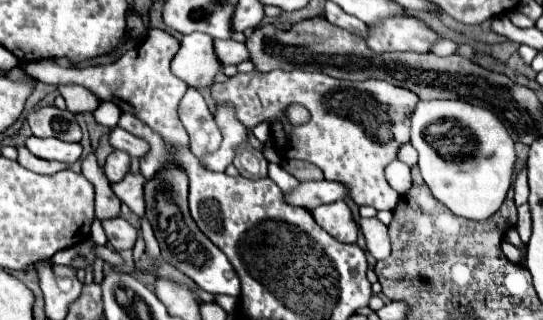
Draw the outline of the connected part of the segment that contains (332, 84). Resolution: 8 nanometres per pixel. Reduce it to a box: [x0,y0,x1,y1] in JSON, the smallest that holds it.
[211,71,421,211]

